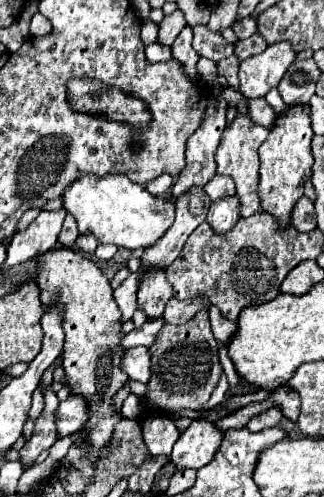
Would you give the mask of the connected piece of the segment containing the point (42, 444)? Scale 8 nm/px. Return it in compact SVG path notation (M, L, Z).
M41 385L43 389L43 397L45 397L45 409L41 413L41 417L35 421L35 431L33 437L25 443L25 447L21 449L21 465L23 469L31 467L37 457L41 455L41 451L49 449L55 441L57 441L57 429L55 429L55 409L59 405L59 399L55 393L51 393L51 385Z

